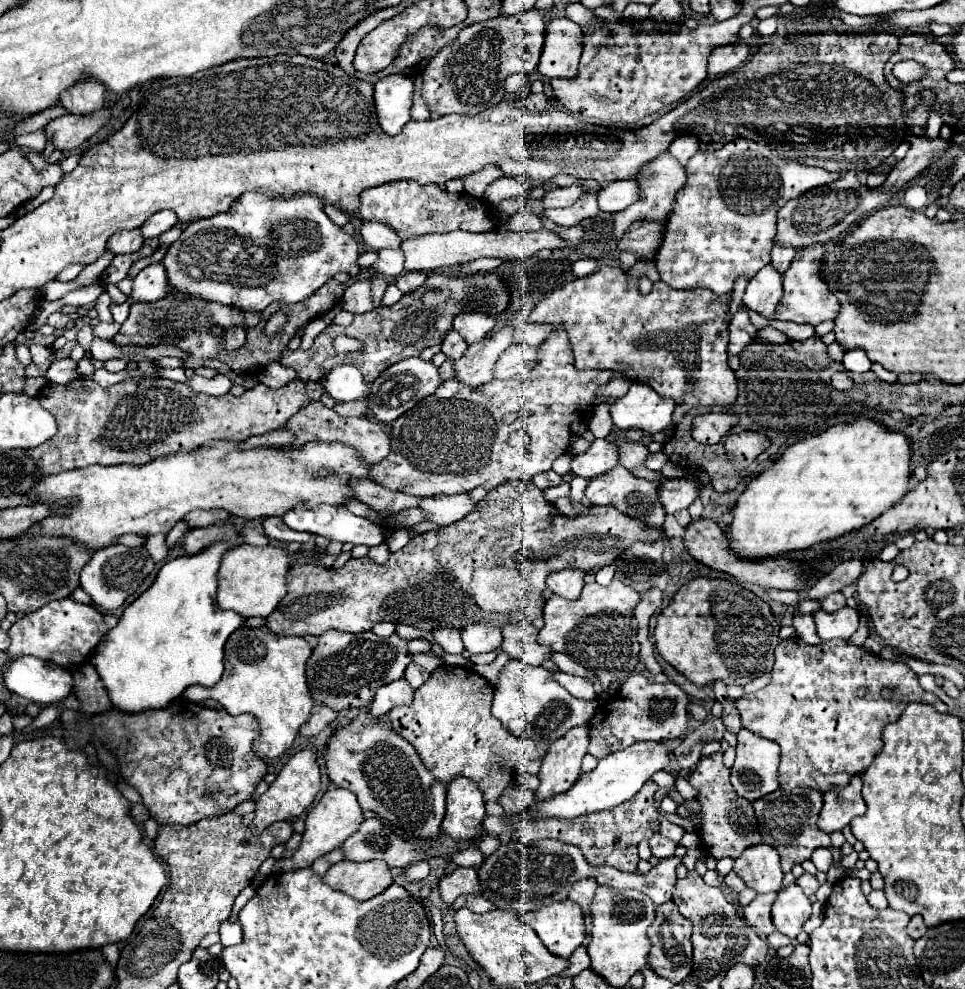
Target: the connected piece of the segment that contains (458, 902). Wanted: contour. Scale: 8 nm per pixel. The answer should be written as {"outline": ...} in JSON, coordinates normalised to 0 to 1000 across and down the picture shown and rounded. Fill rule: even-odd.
{"outline":[[[481,904],[481,906],[475,906],[473,910],[470,910],[470,920],[475,920],[475,918],[485,918],[485,920],[489,920],[489,922],[493,922],[493,924],[502,924],[502,922],[510,922],[510,920],[514,920],[514,914],[510,914],[508,910],[504,910],[502,906],[489,906],[489,904]]]}

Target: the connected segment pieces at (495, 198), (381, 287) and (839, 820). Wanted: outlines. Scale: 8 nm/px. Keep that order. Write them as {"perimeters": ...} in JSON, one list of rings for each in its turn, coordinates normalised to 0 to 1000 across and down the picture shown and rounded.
{"perimeters":[[[[516,180],[512,182],[506,190],[504,190],[504,196],[502,196],[502,204],[508,208],[508,210],[514,210],[522,200],[528,200],[528,198],[539,198],[543,196],[545,192],[551,190],[551,182],[543,180],[543,182],[537,182],[537,180]]],[[[388,279],[388,281],[383,283],[383,287],[385,287],[385,305],[388,305],[388,309],[394,309],[396,297],[398,297],[398,293],[402,291],[402,285],[400,285],[396,279]]],[[[885,785],[879,797],[870,797],[870,801],[856,801],[854,815],[848,825],[848,837],[854,841],[866,841],[881,833],[883,827],[893,825],[897,821],[897,813],[893,809],[893,789]]]]}

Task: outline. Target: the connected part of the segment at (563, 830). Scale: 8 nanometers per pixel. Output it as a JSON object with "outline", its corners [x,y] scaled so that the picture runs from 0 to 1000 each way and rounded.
{"outline":[[[672,791],[667,793],[667,797],[651,811],[630,817],[630,819],[622,819],[622,821],[613,821],[613,823],[605,823],[605,825],[597,825],[595,829],[580,829],[580,827],[562,827],[562,829],[553,829],[549,831],[539,843],[537,847],[547,851],[547,849],[562,849],[562,847],[574,847],[580,849],[584,853],[595,853],[603,859],[605,868],[611,874],[628,874],[634,876],[642,882],[659,882],[659,874],[661,874],[661,851],[667,847],[676,847],[676,839],[672,835],[672,831],[676,827],[684,829],[684,841],[686,845],[694,847],[696,851],[705,851],[705,847],[709,845],[709,837],[692,831],[684,819],[680,817],[678,811],[678,803],[680,803],[682,795],[680,791]]]}

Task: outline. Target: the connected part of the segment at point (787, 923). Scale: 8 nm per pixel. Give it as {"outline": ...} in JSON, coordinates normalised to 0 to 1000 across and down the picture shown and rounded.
{"outline":[[[819,894],[808,900],[800,914],[800,930],[806,942],[817,948],[825,948],[831,942],[831,934],[839,926],[839,910],[833,906],[827,894]]]}

